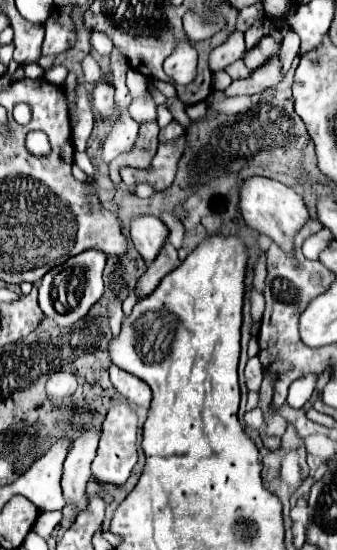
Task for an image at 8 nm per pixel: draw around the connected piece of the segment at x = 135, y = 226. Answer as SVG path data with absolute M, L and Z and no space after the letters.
M136 215L130 223L130 239L146 261L154 261L168 237L168 227L152 215Z

